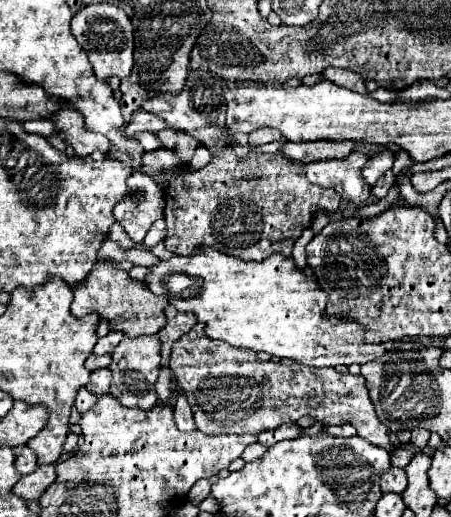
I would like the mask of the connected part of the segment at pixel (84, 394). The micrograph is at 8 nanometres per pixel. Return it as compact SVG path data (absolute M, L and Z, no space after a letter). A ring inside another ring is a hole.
M84 387L78 391L78 395L76 395L76 403L74 403L74 407L80 411L80 413L84 413L86 409L90 409L96 401L98 401L98 397L100 395L94 395L94 393L90 393L90 391L86 391Z

